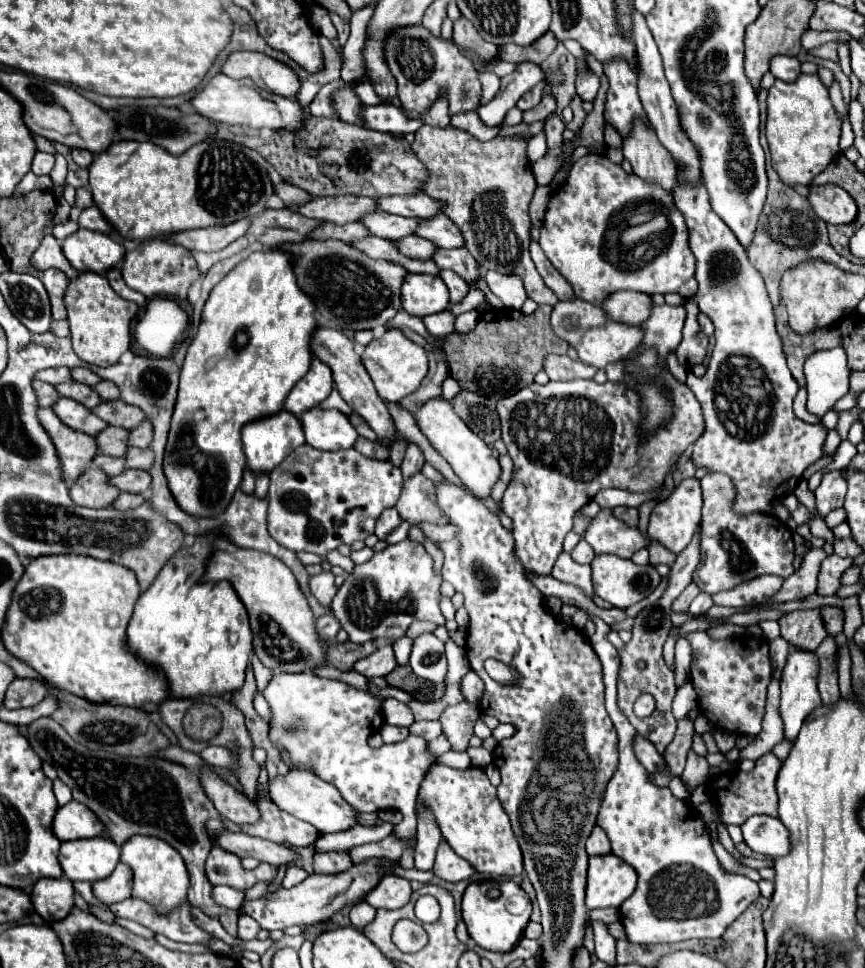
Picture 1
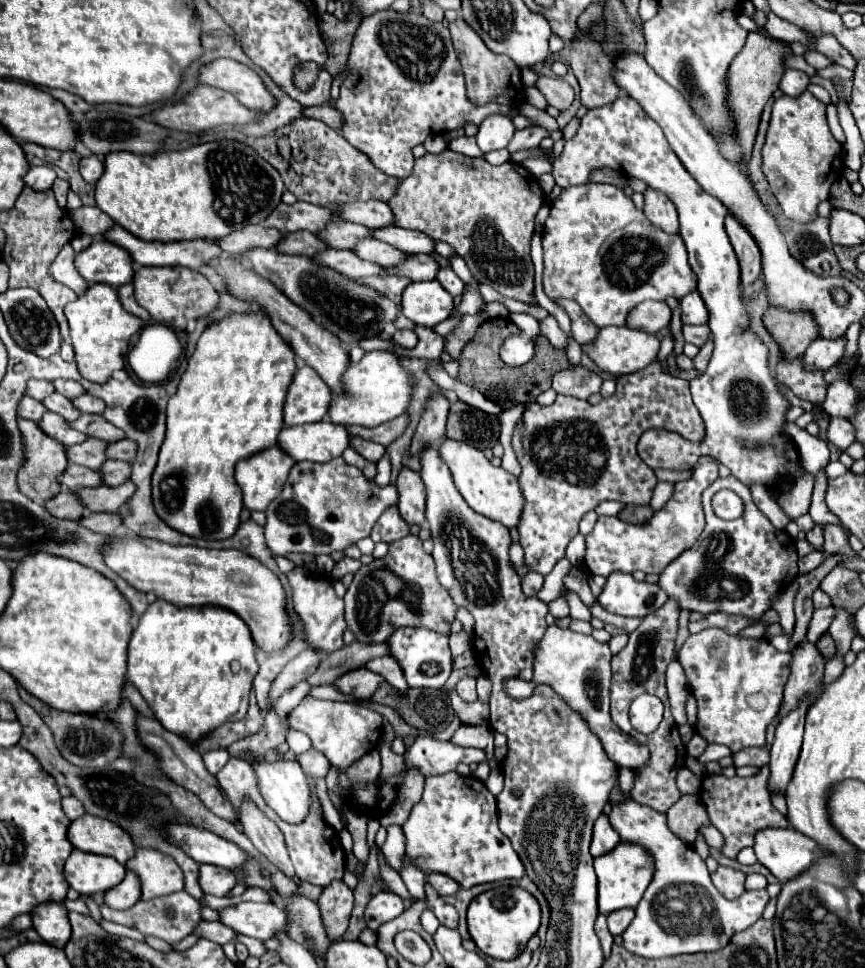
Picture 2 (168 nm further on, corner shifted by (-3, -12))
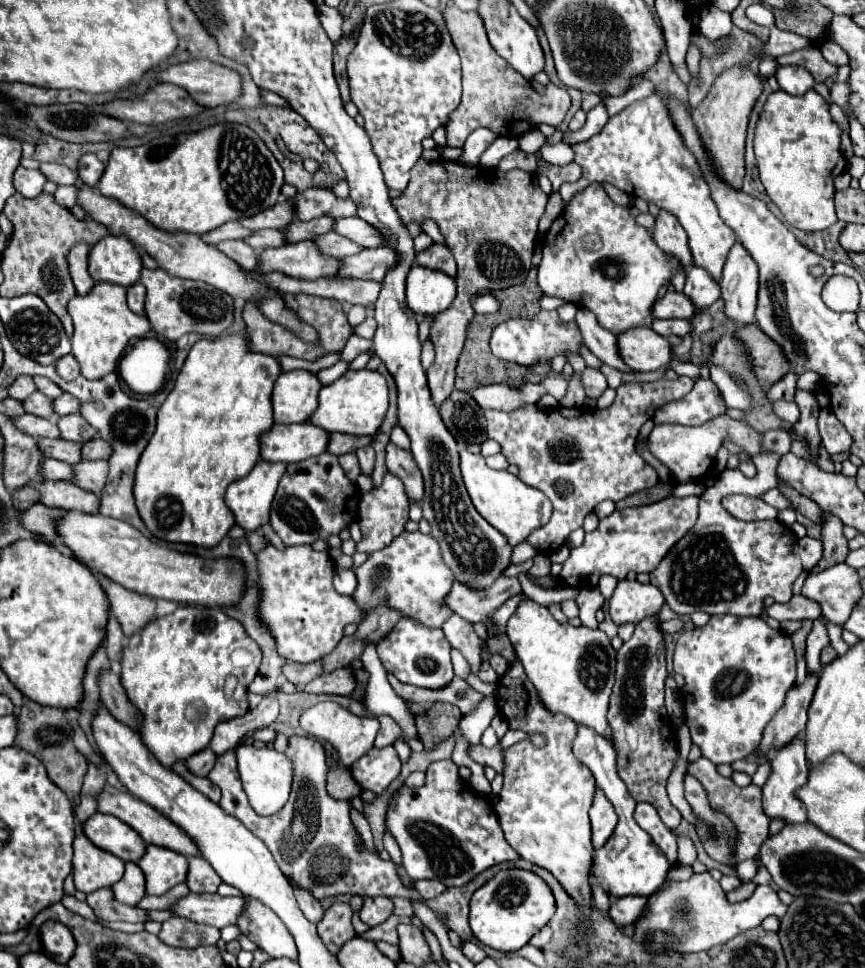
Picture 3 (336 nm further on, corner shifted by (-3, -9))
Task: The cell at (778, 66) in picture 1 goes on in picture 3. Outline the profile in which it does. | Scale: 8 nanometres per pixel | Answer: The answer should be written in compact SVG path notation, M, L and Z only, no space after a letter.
M777 67L775 77L777 77L781 89L789 95L803 95L809 89L813 89L813 85L815 85L811 73L803 67Z

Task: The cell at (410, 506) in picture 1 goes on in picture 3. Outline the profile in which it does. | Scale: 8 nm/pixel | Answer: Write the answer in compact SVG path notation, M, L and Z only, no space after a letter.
M389 443L387 445L387 469L403 481L409 501L421 501L423 497L421 471L417 469L417 463L413 461L413 455L409 451L403 451L395 447L393 443Z

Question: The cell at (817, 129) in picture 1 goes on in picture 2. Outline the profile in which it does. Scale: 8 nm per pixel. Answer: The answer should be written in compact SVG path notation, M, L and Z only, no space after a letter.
M803 92L799 98L777 98L761 156L761 170L783 214L799 224L815 220L819 216L817 206L829 198L831 184L839 180L843 172L843 146L833 138L827 126L825 104L811 92Z

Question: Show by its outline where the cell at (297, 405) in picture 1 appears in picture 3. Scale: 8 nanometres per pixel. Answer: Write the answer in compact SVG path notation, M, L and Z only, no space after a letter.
M311 371L281 373L273 389L275 423L305 423L319 407L321 387L321 381Z

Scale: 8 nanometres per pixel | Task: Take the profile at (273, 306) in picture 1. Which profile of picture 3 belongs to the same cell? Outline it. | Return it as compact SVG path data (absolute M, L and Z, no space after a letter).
M247 335L203 337L191 347L173 391L159 407L157 431L141 455L135 475L137 509L157 539L215 547L235 525L233 513L225 505L225 489L231 481L245 477L261 457L259 439L275 423L271 393L281 373L279 359L251 351Z

